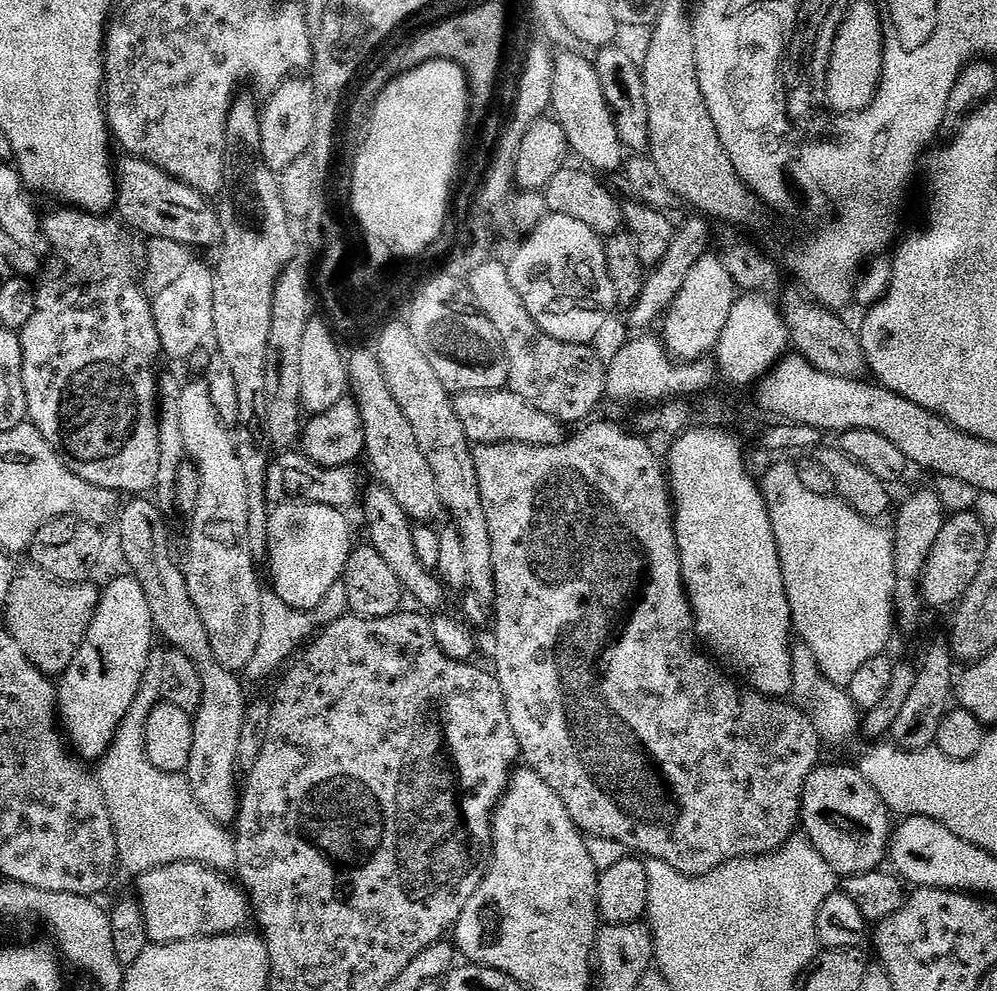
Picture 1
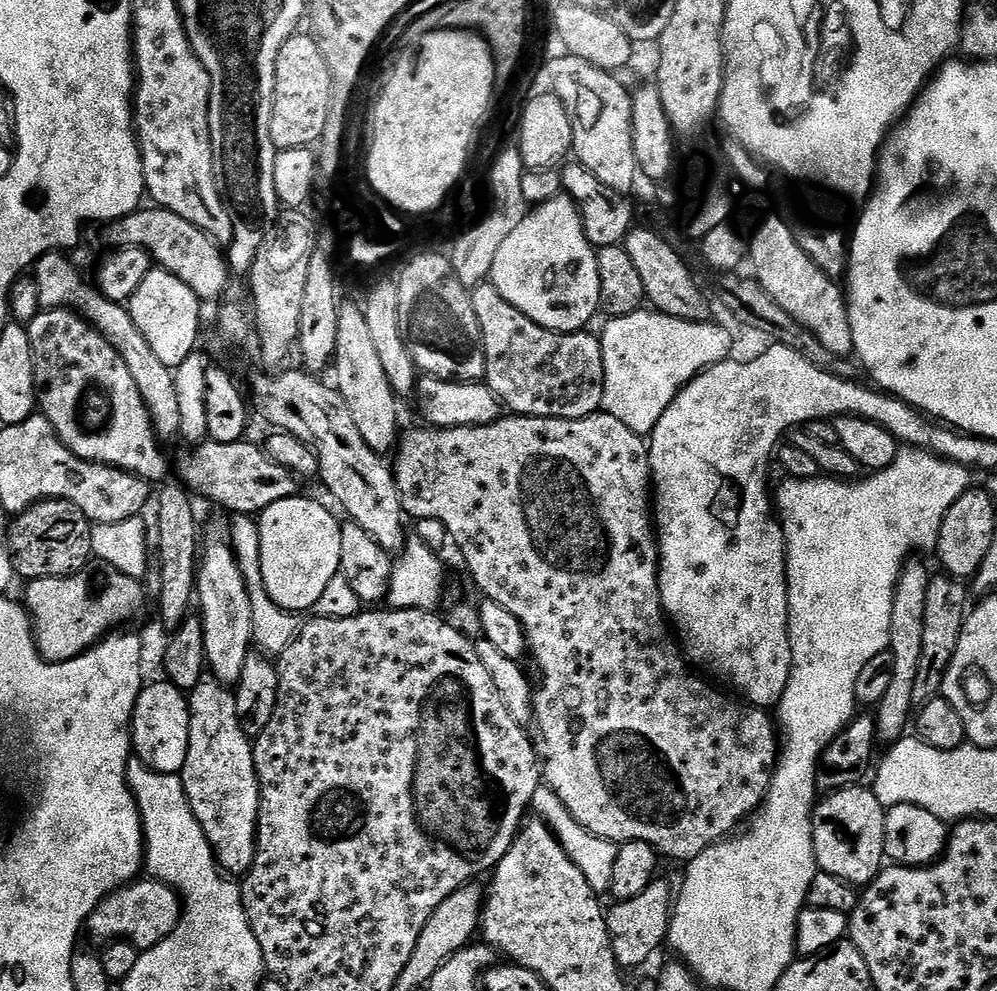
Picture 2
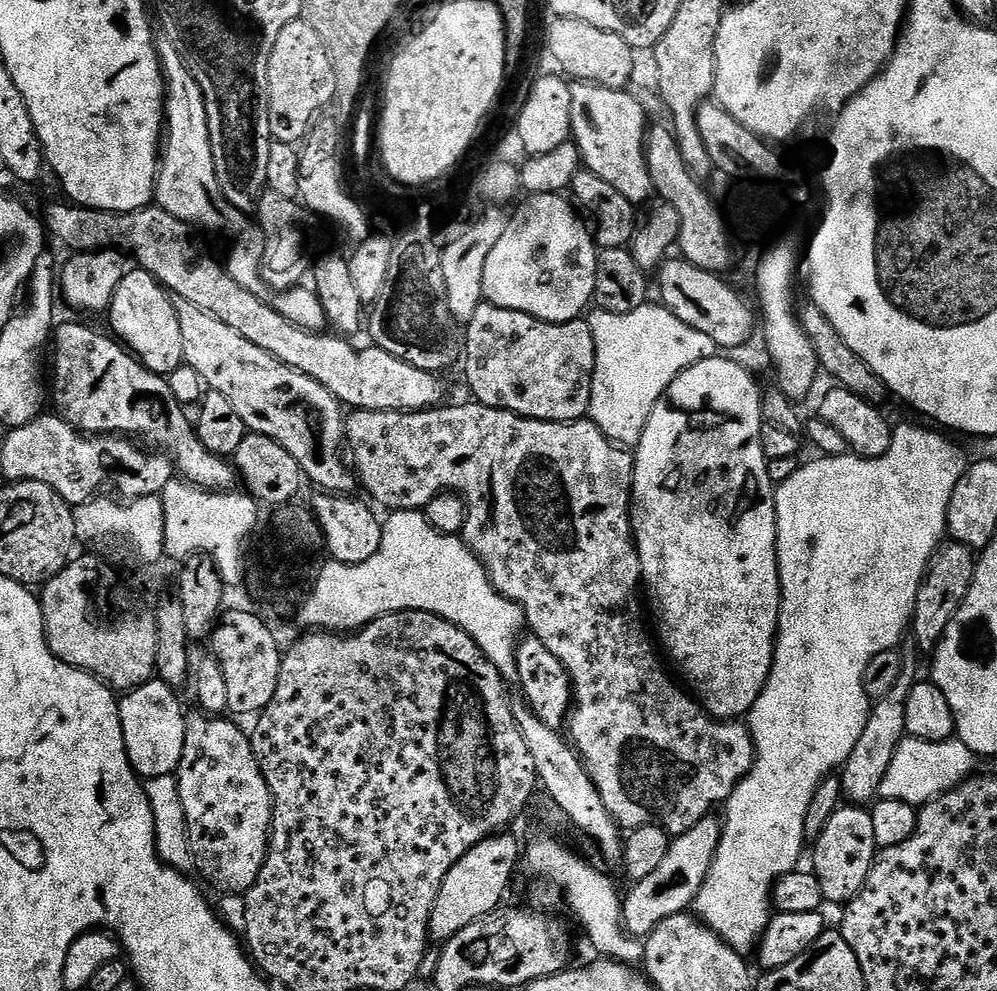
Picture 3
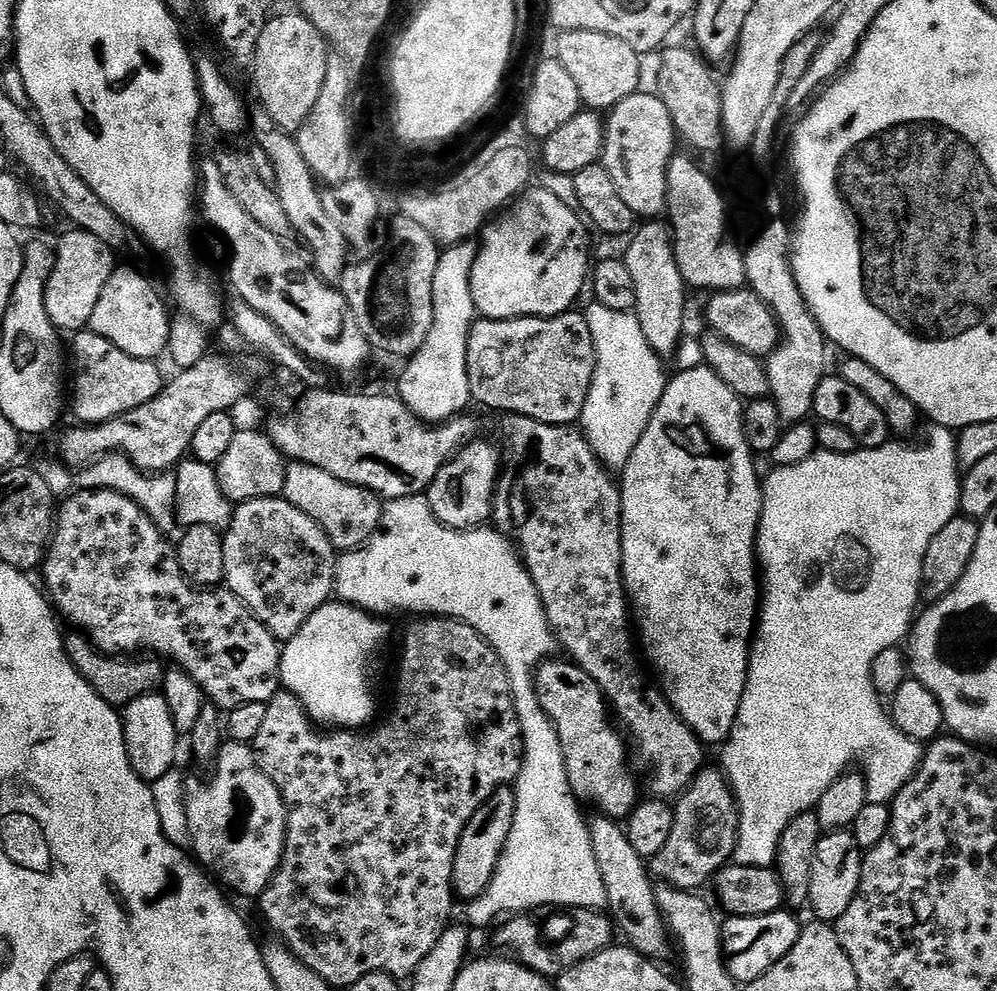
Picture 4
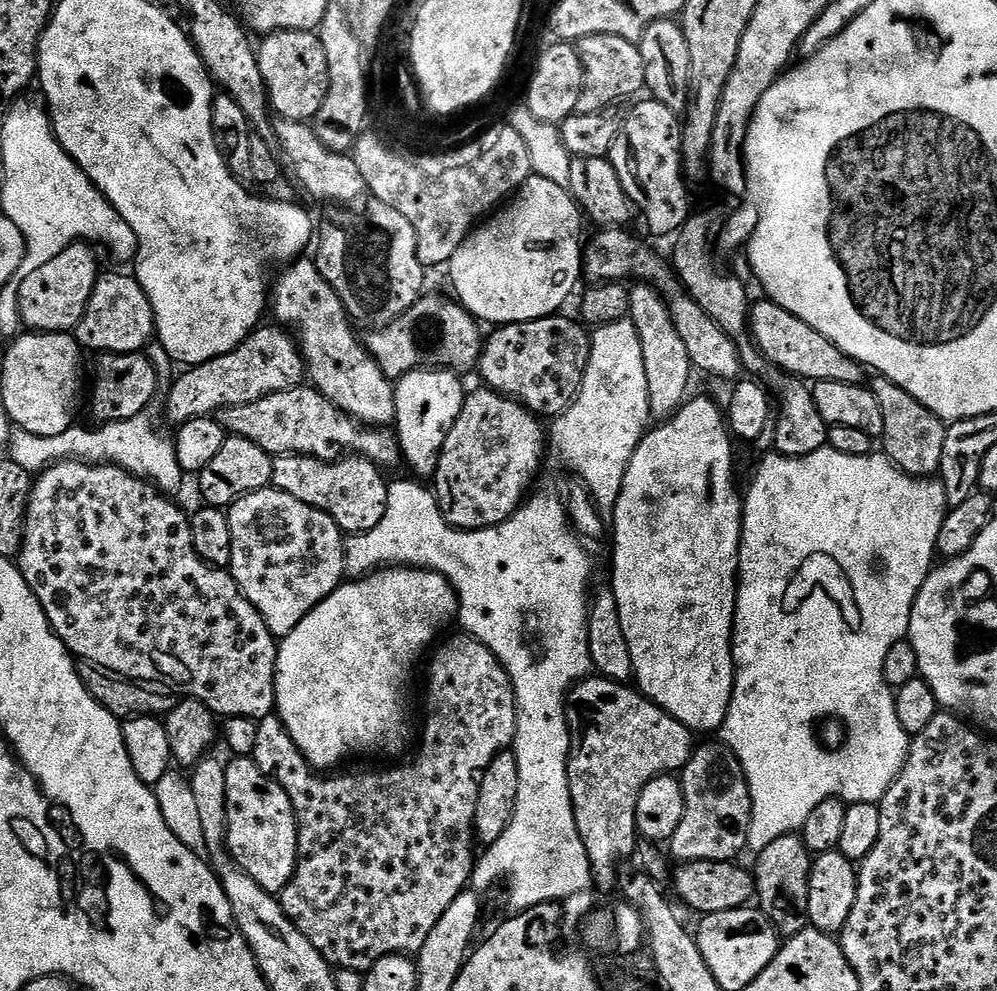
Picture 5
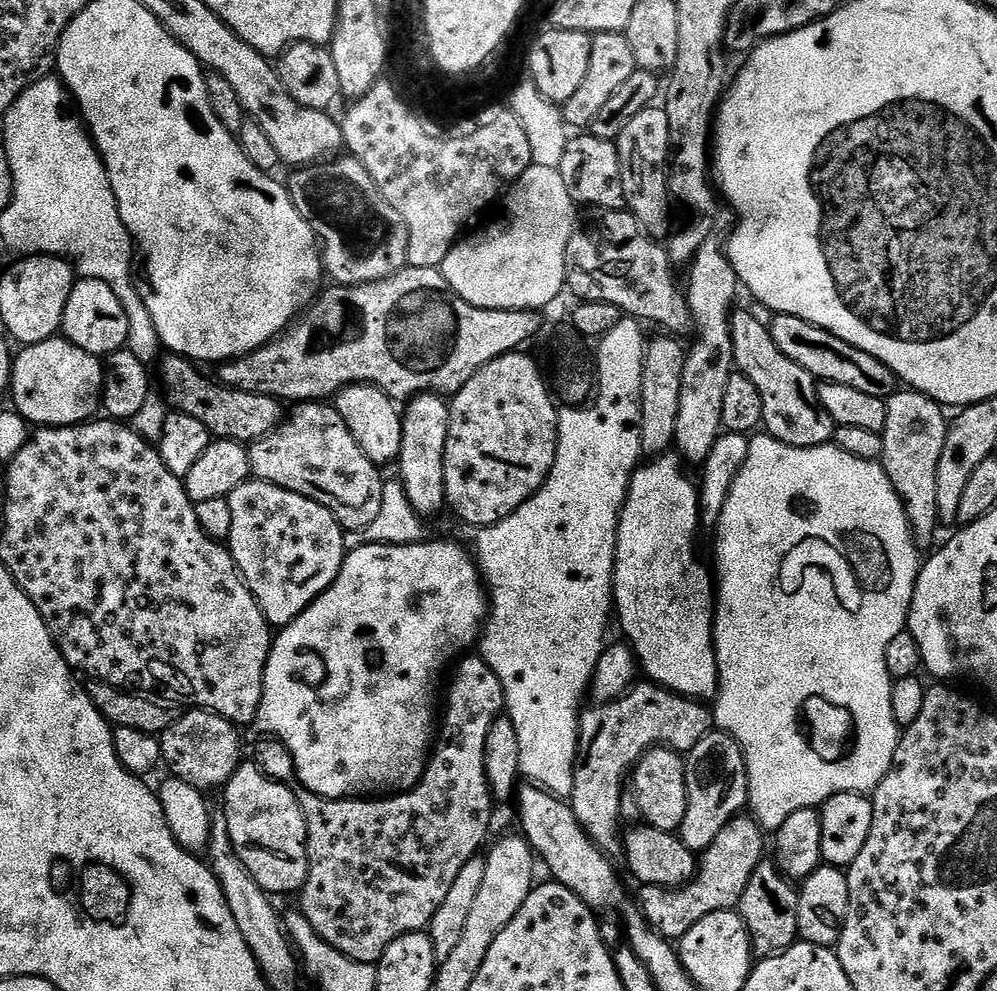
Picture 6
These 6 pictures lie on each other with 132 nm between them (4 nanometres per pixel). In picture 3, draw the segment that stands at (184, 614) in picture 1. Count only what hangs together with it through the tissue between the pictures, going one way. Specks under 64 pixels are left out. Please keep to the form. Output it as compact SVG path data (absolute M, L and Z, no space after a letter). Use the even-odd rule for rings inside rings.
M196 710L193 716L191 713L191 715L185 719L186 738L182 746L180 765L176 767L174 775L178 782L178 794L182 794L182 810L186 814L188 845L192 851L192 864L194 868L197 868L214 887L221 888L221 893L243 894L250 890L250 886L254 886L254 882L258 882L258 874L262 870L264 859L268 853L268 834L272 831L272 792L266 786L266 778L254 758L254 750L252 749L252 741L249 733L245 731L245 729L243 732L238 725L231 724L230 721L224 719L228 718L213 718L211 715L205 714L200 710Z

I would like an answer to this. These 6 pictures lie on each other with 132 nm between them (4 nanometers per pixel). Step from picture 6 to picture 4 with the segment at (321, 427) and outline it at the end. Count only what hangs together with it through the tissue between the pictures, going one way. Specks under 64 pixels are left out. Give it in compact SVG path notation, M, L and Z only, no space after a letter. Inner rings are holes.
M292 462L286 470L286 486L283 499L288 500L302 514L310 514L326 530L330 542L337 553L343 554L361 548L380 528L380 519L384 513L384 504L380 497L362 486L354 486L342 482L342 478L334 478L334 474L326 474L313 464Z

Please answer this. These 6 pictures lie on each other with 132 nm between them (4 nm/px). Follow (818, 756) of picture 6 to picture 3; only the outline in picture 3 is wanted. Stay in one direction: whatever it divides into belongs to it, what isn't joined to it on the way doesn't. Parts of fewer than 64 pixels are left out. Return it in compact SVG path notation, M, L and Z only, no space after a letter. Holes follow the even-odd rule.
M896 424L892 430L890 450L884 456L820 456L807 464L801 463L800 469L786 482L775 485L776 490L776 557L778 558L778 574L780 575L780 617L776 631L776 649L772 659L770 678L766 678L766 686L748 711L746 723L752 741L756 747L756 760L752 768L738 782L738 786L730 794L726 807L722 812L722 838L718 842L718 850L714 854L714 862L710 866L710 874L706 874L706 882L702 882L702 890L698 890L694 912L705 927L714 931L741 954L755 949L761 936L768 929L768 923L774 915L774 889L777 880L786 874L797 871L800 855L804 852L804 823L806 810L810 806L810 798L814 798L814 790L826 776L831 776L850 758L850 750L854 750L854 742L866 730L866 722L870 711L870 701L864 689L866 666L870 666L870 658L874 654L891 652L910 628L912 611L918 598L918 586L924 577L930 558L936 553L948 531L948 511L950 498L954 494L954 486L958 486L958 478L962 478L966 467L964 449L957 441L947 440L945 433L931 432L928 428L919 428L916 424ZM959 738L946 742L912 740L910 746L912 752L901 750L896 753L894 767L888 771L880 787L879 799L901 800L913 806L923 806L943 792L957 788L977 771L977 757Z

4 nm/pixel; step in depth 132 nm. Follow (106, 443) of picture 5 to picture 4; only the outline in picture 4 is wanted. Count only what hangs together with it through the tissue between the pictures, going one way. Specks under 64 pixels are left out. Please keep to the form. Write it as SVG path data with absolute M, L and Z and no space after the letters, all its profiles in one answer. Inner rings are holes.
M119 454L103 456L101 460L89 464L87 468L76 471L65 466L56 458L35 461L34 467L36 473L42 478L42 482L46 482L46 486L50 486L52 495L57 498L67 498L73 492L97 492L99 488L110 490L111 492L124 494L126 498L138 502L138 506L142 506L142 510L146 510L146 514L152 519L154 526L158 526L160 532L172 534L172 531L178 528L176 518L178 486L176 485L175 475L145 474L139 468L135 468L126 457Z

